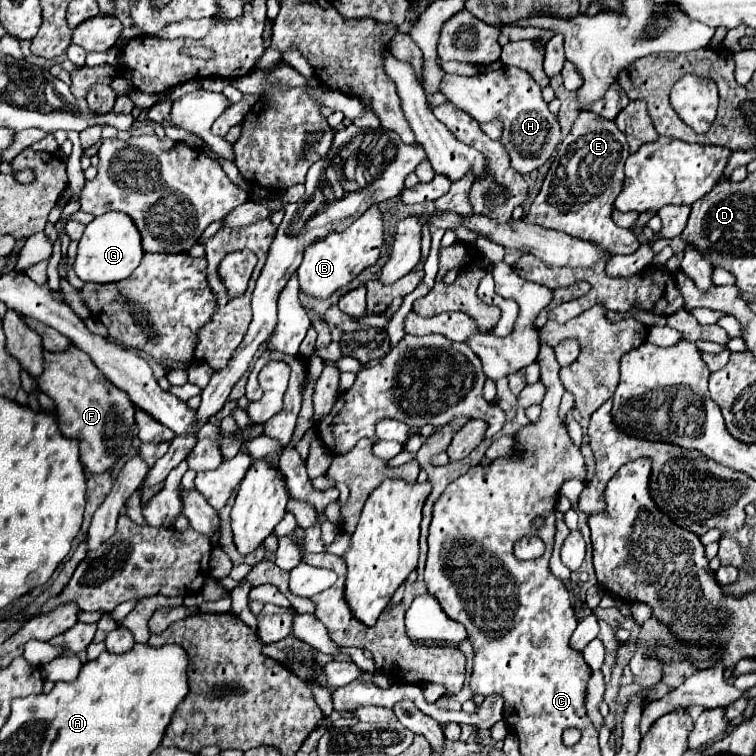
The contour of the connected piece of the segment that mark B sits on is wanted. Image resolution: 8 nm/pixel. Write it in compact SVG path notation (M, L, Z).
M371 205L357 221L353 221L345 231L331 231L325 239L311 243L303 253L303 263L299 265L299 285L305 293L313 297L329 297L335 289L347 285L365 267L379 259L383 245L383 211L379 205Z

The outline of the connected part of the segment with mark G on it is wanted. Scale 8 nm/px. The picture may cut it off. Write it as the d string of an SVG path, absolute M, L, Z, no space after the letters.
M111 211L101 217L95 217L87 227L83 237L79 239L79 251L75 259L75 273L83 281L95 283L111 283L125 279L135 271L141 263L143 247L141 247L141 233L133 219L127 213Z

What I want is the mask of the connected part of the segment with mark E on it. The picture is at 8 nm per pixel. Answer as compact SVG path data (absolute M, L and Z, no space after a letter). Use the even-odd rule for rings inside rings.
M583 111L577 117L571 133L557 147L557 153L553 157L549 173L543 181L543 187L541 187L539 195L535 197L525 221L547 227L547 229L559 229L559 231L565 231L573 237L595 239L595 243L599 243L601 247L607 247L611 251L611 255L617 255L617 253L625 255L625 253L637 251L639 241L637 241L635 233L631 229L617 227L615 221L611 219L611 213L615 207L615 197L623 189L623 179L625 179L623 165L625 165L627 157L629 157L629 145L627 145L623 131L617 129L615 121L609 121L601 115L595 115L593 111Z

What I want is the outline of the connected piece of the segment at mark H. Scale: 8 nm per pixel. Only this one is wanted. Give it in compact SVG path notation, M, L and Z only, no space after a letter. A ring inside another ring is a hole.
M501 67L477 77L445 75L441 93L447 95L449 103L469 113L477 121L493 121L497 117L503 119L501 141L511 157L511 167L521 175L539 169L561 143L563 135L559 121L543 101L541 87L531 79L527 71L519 67Z

